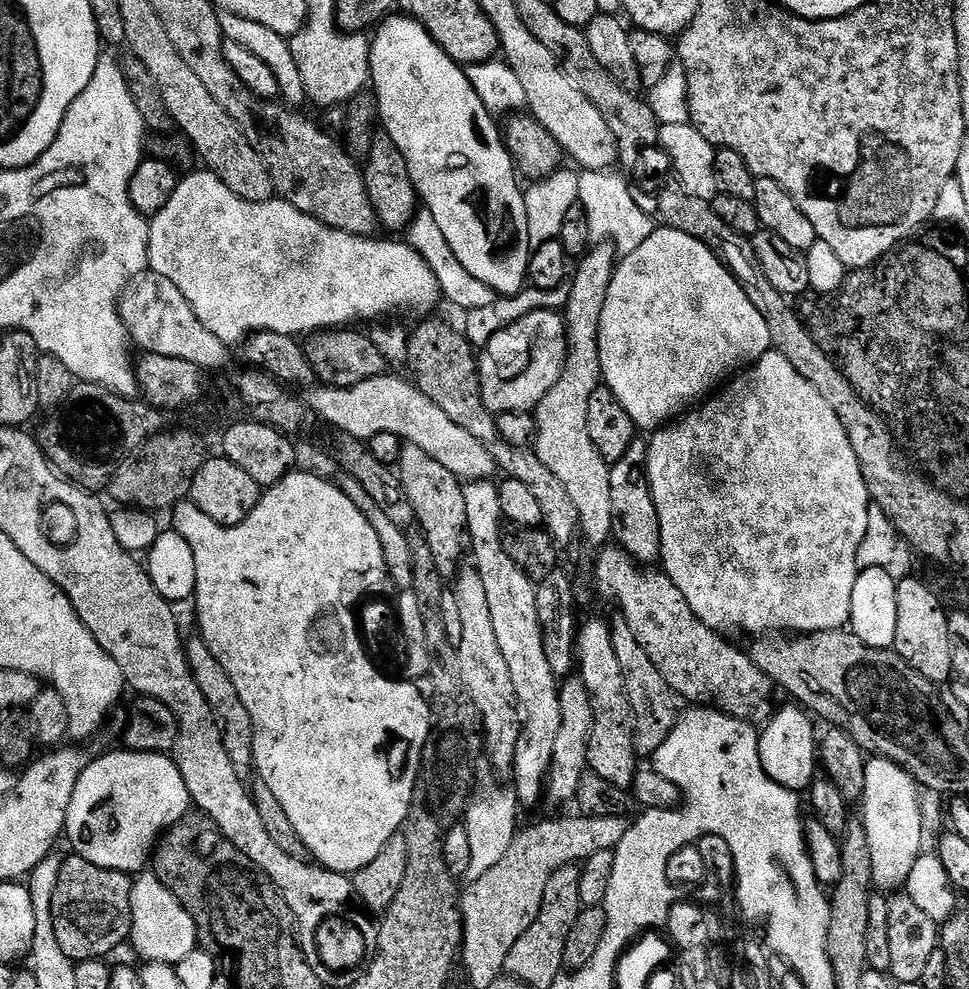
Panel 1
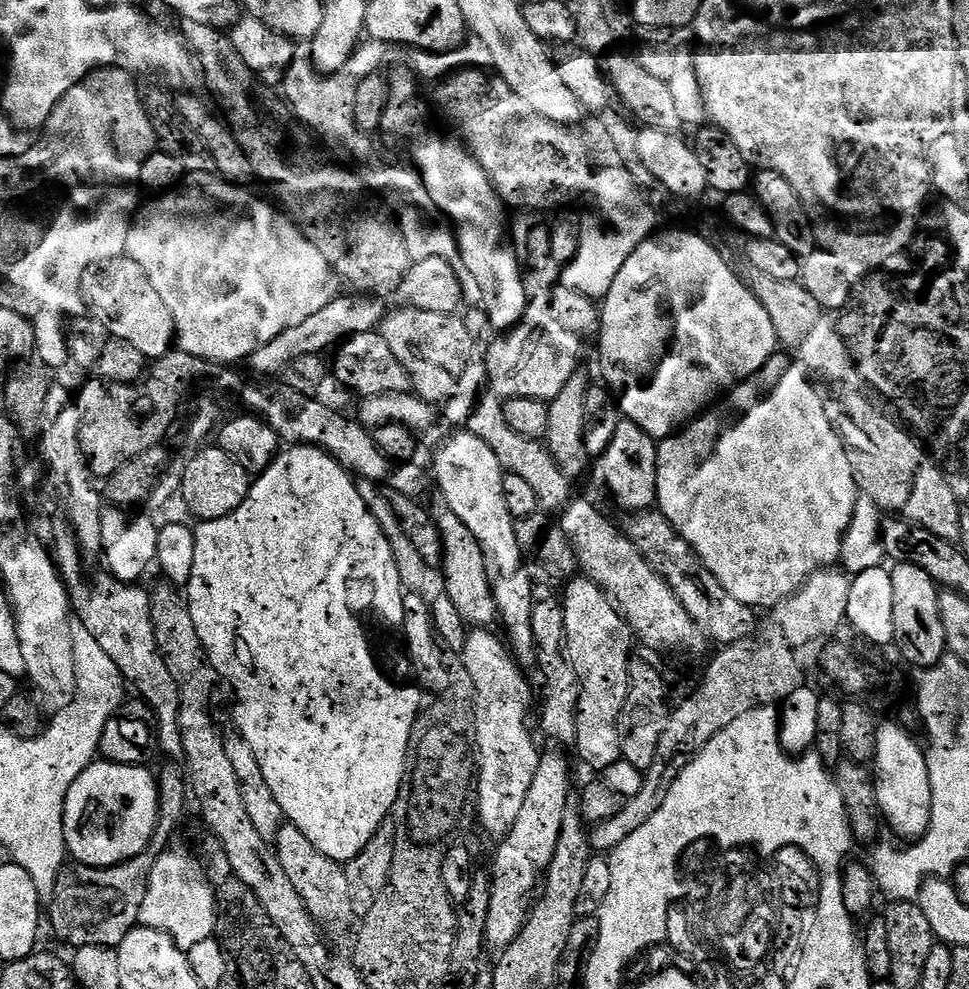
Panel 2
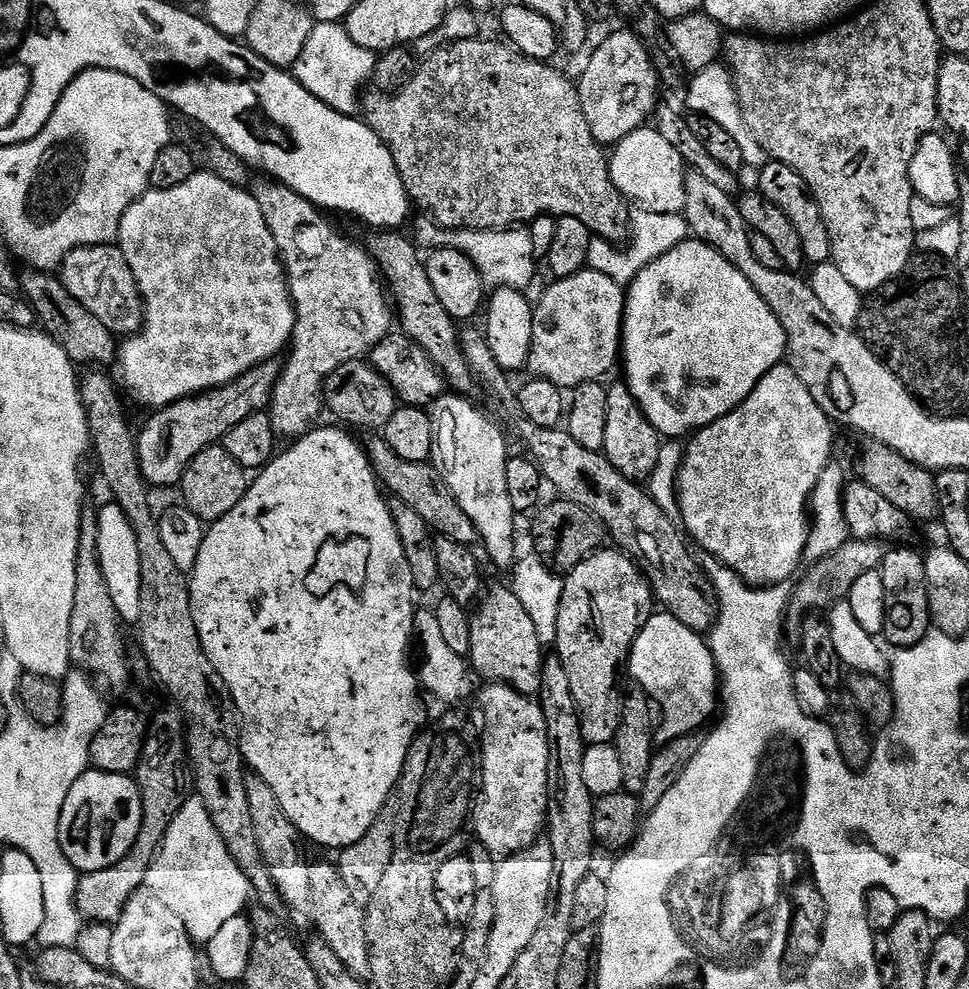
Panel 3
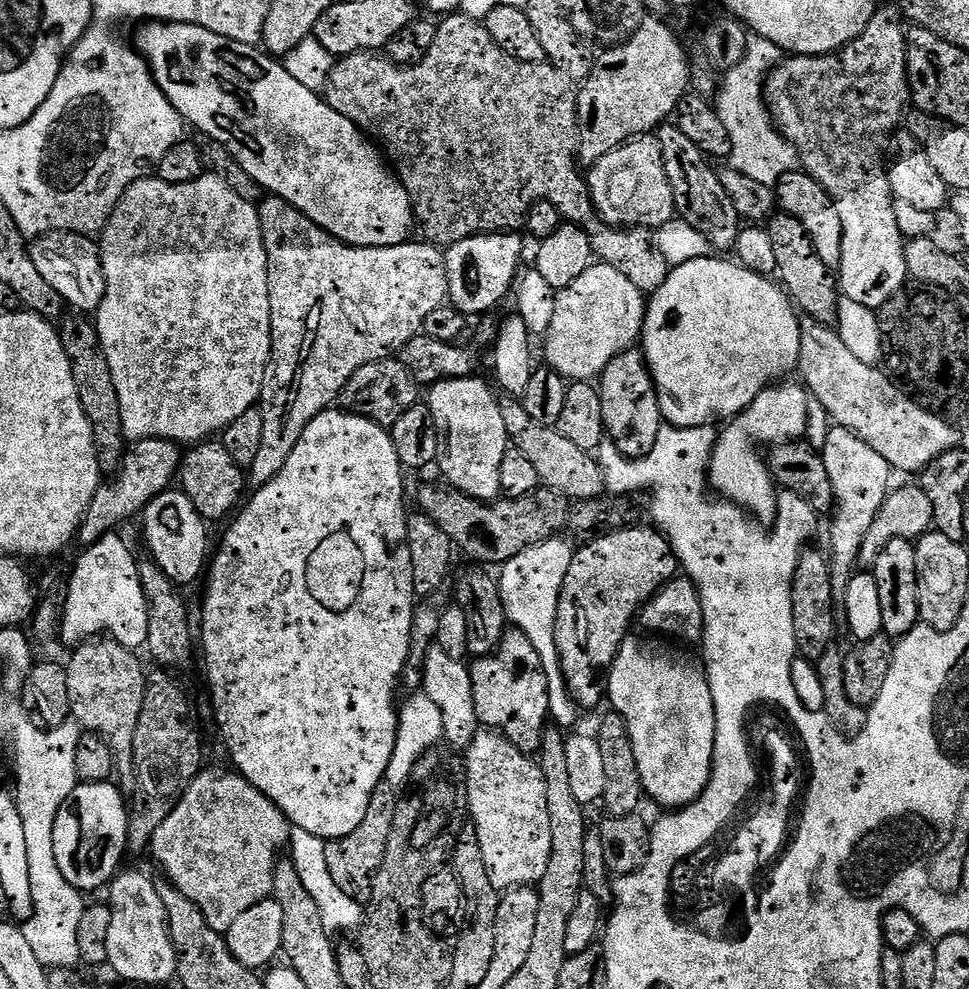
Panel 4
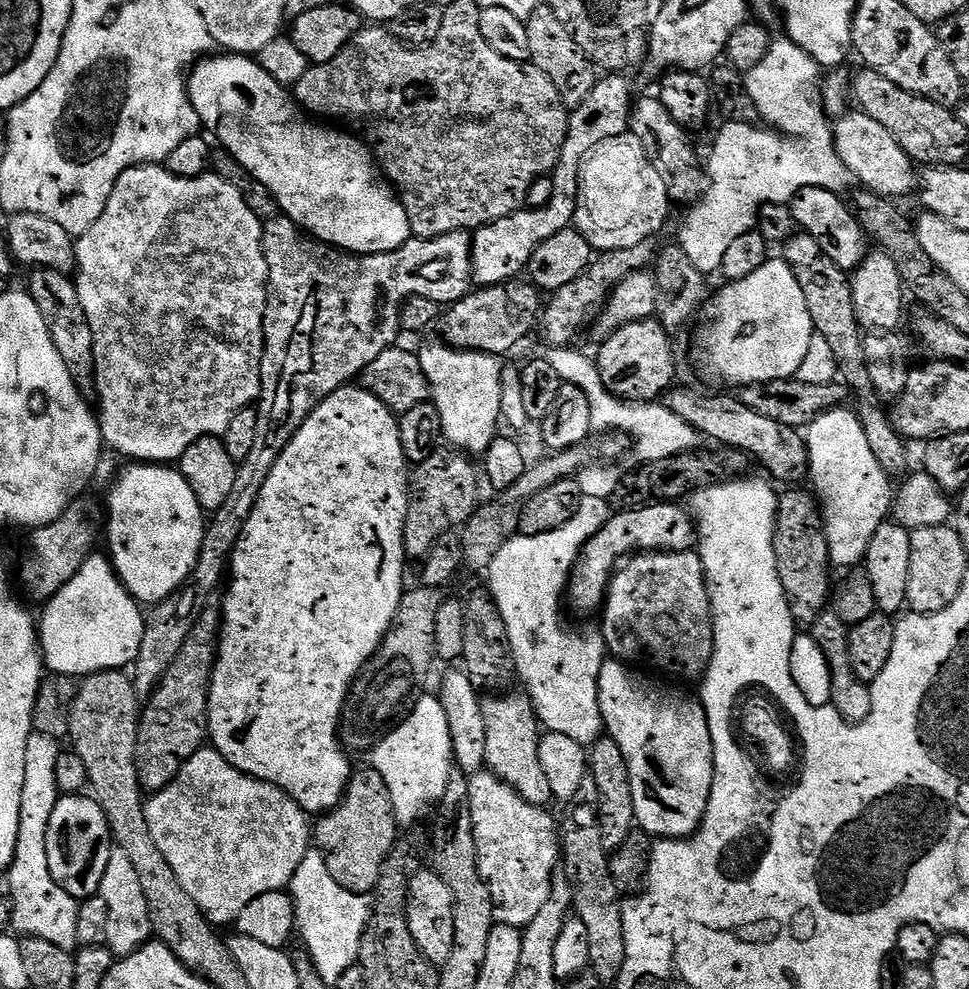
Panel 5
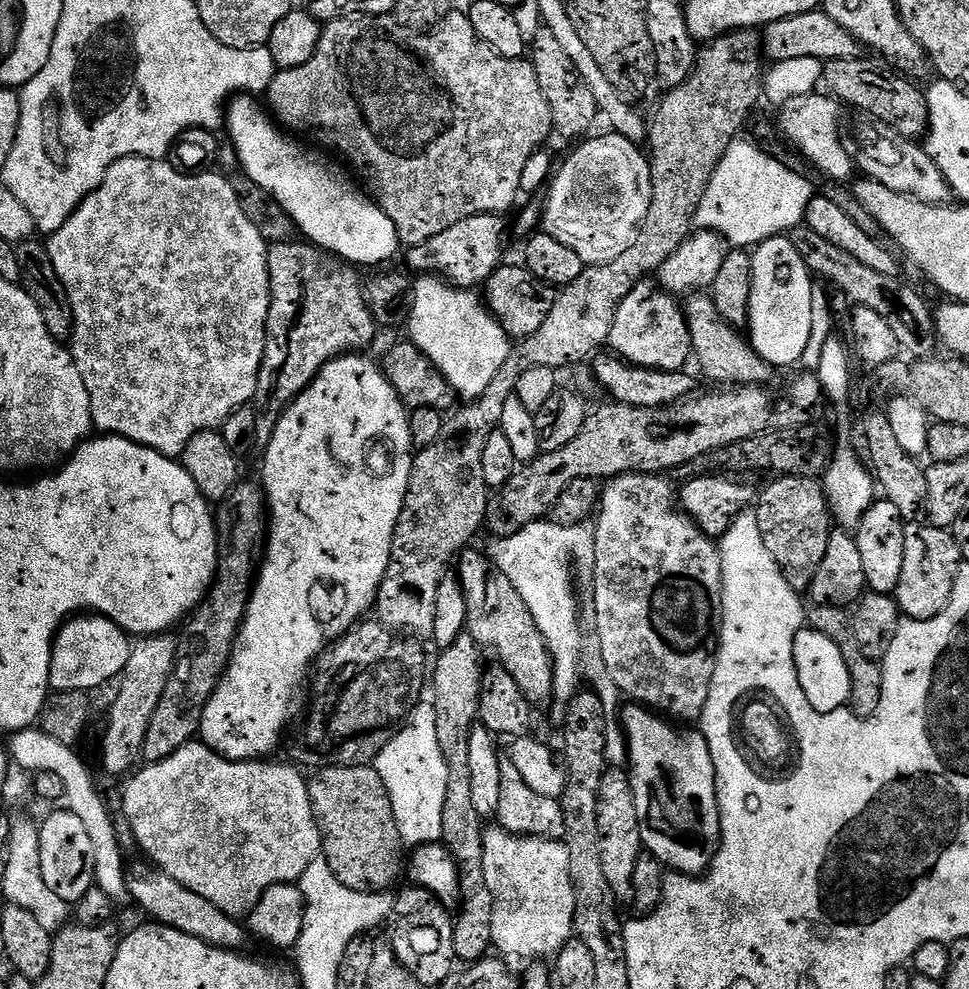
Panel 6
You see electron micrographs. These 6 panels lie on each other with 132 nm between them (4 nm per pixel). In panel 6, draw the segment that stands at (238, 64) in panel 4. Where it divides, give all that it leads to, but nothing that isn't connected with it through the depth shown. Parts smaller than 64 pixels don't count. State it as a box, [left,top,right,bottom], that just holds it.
[226,94,402,266]

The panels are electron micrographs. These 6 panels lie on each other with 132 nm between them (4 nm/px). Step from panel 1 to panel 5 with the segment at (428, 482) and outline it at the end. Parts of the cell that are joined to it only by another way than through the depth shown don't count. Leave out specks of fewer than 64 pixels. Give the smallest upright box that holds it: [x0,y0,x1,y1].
[482,691,553,806]

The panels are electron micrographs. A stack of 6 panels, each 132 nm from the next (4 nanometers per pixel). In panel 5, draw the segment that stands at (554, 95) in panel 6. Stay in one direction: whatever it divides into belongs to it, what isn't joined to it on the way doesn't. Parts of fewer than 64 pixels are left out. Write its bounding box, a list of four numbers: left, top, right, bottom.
[526,7,598,110]

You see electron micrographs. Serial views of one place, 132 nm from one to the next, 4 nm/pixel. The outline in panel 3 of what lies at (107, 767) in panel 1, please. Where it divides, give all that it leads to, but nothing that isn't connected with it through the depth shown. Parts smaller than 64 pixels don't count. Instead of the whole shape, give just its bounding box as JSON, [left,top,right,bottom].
[58,770,144,873]

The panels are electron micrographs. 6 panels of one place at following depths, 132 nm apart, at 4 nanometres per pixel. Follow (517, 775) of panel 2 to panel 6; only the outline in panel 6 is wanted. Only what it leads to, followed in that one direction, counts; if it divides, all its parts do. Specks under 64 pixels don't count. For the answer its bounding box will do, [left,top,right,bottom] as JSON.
[482,826,576,962]

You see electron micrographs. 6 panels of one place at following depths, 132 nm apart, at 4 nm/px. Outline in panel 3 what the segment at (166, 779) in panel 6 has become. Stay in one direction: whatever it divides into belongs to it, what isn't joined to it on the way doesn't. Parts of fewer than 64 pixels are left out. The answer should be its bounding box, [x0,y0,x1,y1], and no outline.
[147,798,253,946]

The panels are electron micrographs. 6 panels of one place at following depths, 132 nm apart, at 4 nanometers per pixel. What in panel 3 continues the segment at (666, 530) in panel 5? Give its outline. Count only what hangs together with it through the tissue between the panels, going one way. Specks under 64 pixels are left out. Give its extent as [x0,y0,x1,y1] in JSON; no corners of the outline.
[554,550,654,745]

